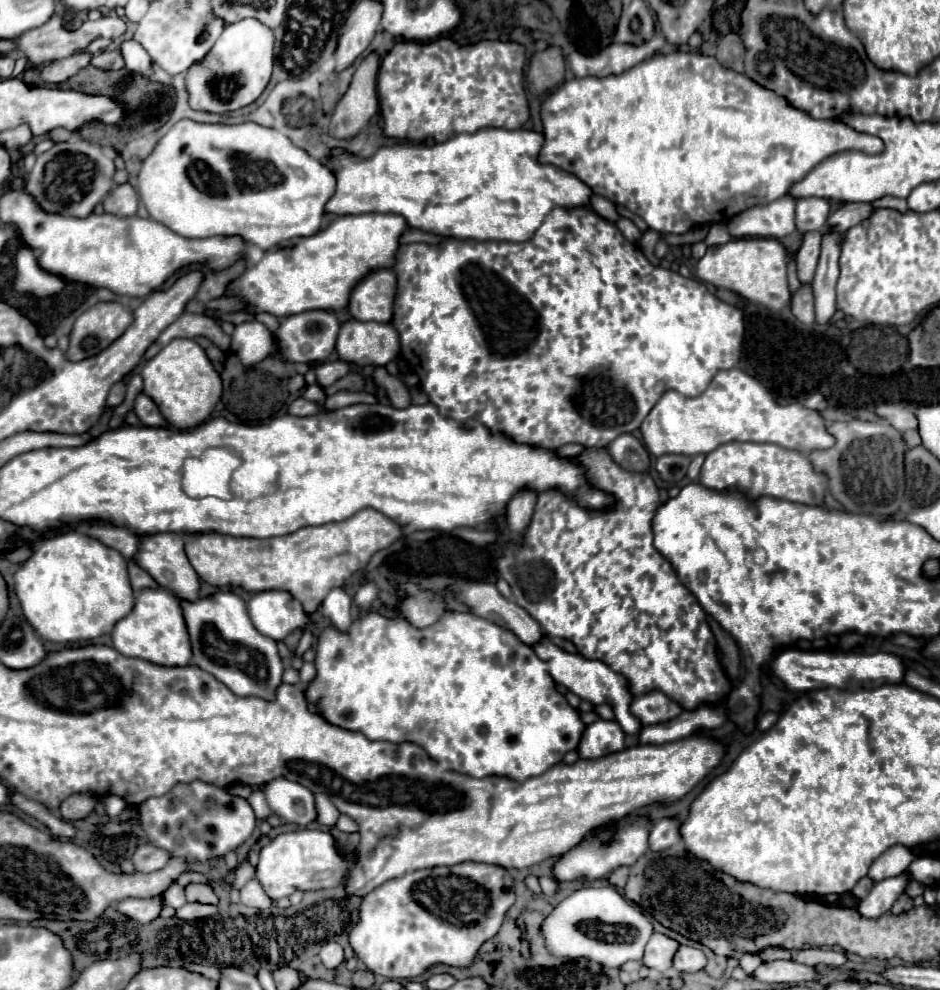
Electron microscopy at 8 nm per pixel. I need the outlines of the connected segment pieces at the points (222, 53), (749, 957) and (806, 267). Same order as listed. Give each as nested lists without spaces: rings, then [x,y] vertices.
[[[243,18],[241,22],[225,26],[213,50],[187,70],[185,86],[189,106],[199,112],[225,114],[255,102],[271,78],[273,60],[273,30],[269,30],[269,26],[255,18]]]
[[[745,954],[743,958],[740,959],[739,965],[747,974],[753,974],[757,970],[757,966],[761,966],[763,960],[757,956],[757,954]]]
[[[821,232],[803,234],[803,244],[797,252],[797,274],[801,282],[811,282],[821,250]]]

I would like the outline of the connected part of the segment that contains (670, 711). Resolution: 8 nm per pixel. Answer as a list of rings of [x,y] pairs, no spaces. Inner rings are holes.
[[[653,692],[653,694],[635,696],[631,704],[631,712],[641,720],[643,726],[647,726],[647,724],[659,724],[659,722],[673,720],[675,716],[683,712],[683,708],[677,702],[673,702],[669,696],[661,692]]]

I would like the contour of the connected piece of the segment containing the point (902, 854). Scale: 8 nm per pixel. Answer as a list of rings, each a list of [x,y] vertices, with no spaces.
[[[901,844],[891,846],[887,852],[883,852],[869,868],[869,878],[873,878],[875,882],[885,880],[885,878],[893,878],[897,874],[901,874],[901,870],[907,870],[909,864],[913,862],[913,852]]]

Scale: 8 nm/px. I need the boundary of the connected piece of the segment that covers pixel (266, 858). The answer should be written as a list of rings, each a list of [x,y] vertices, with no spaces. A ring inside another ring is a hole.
[[[295,830],[275,836],[259,852],[259,862],[255,868],[255,880],[263,886],[271,900],[291,896],[295,890],[321,890],[339,886],[347,876],[347,862],[351,856],[341,856],[335,852],[333,836],[321,830]]]

